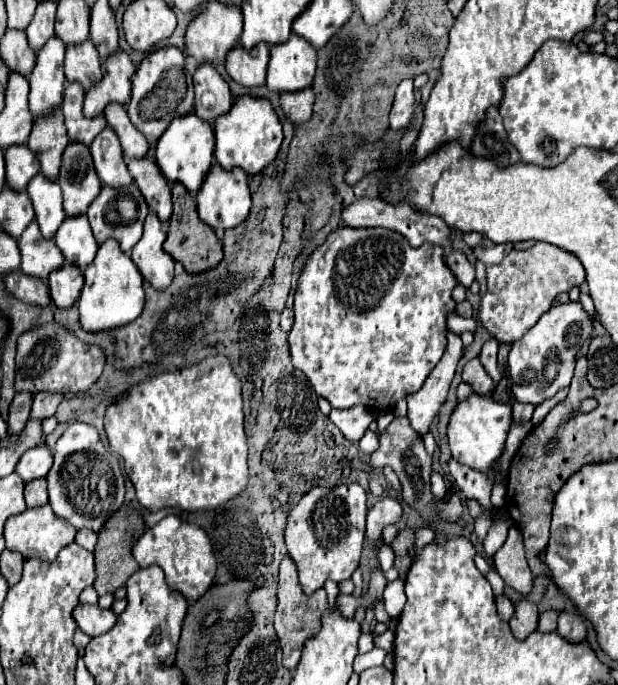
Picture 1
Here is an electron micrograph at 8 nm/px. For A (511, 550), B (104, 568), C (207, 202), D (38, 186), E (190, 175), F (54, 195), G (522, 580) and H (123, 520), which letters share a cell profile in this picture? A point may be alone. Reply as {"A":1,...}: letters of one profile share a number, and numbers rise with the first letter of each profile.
{"A":1,"B":2,"C":3,"D":4,"E":5,"F":4,"G":1,"H":2}

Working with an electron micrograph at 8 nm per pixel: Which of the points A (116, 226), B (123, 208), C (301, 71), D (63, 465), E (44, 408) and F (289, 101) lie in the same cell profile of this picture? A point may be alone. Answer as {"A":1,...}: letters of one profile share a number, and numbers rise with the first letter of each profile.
{"A":1,"B":1,"C":2,"D":3,"E":4,"F":5}

